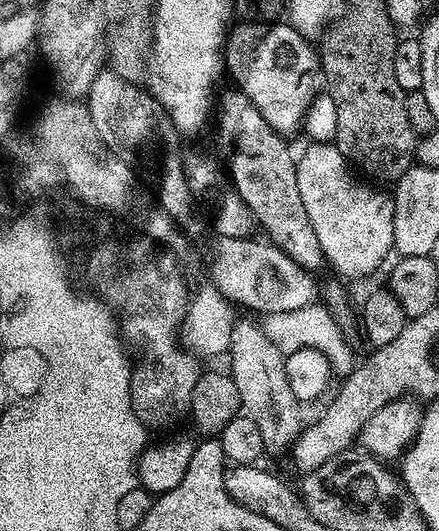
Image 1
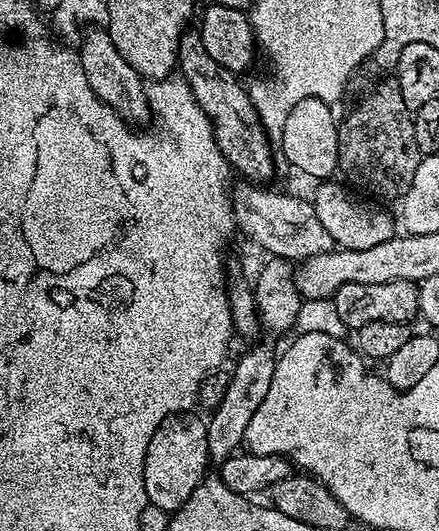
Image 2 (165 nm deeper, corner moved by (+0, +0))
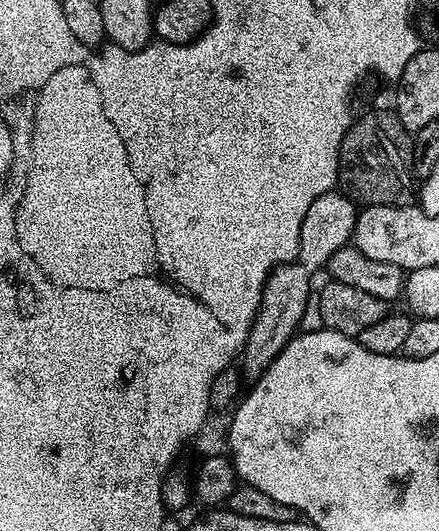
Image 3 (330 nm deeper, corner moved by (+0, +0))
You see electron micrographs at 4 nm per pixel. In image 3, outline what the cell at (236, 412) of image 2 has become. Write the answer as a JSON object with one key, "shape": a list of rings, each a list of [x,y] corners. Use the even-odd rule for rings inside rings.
{"shape":[[[297,262],[280,264],[268,276],[260,299],[260,309],[256,311],[256,317],[252,323],[252,329],[248,331],[248,341],[244,344],[242,353],[242,361],[244,360],[242,372],[247,379],[249,376],[249,381],[255,382],[271,366],[274,358],[278,358],[280,351],[290,343],[293,336],[297,335],[307,300],[314,294],[312,280],[313,277],[306,267]]]}

